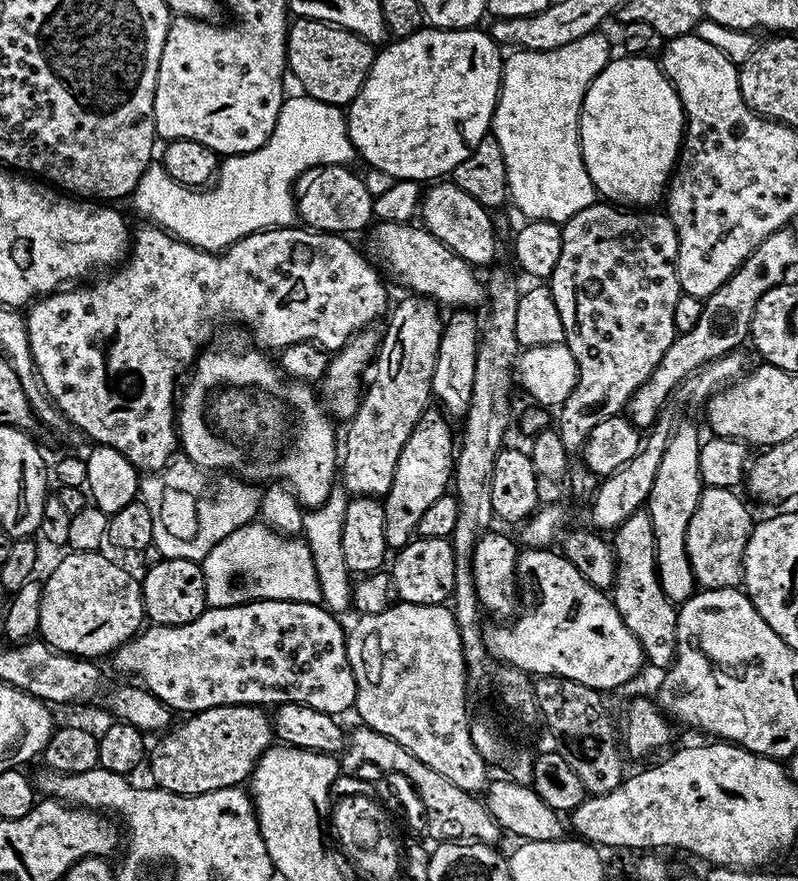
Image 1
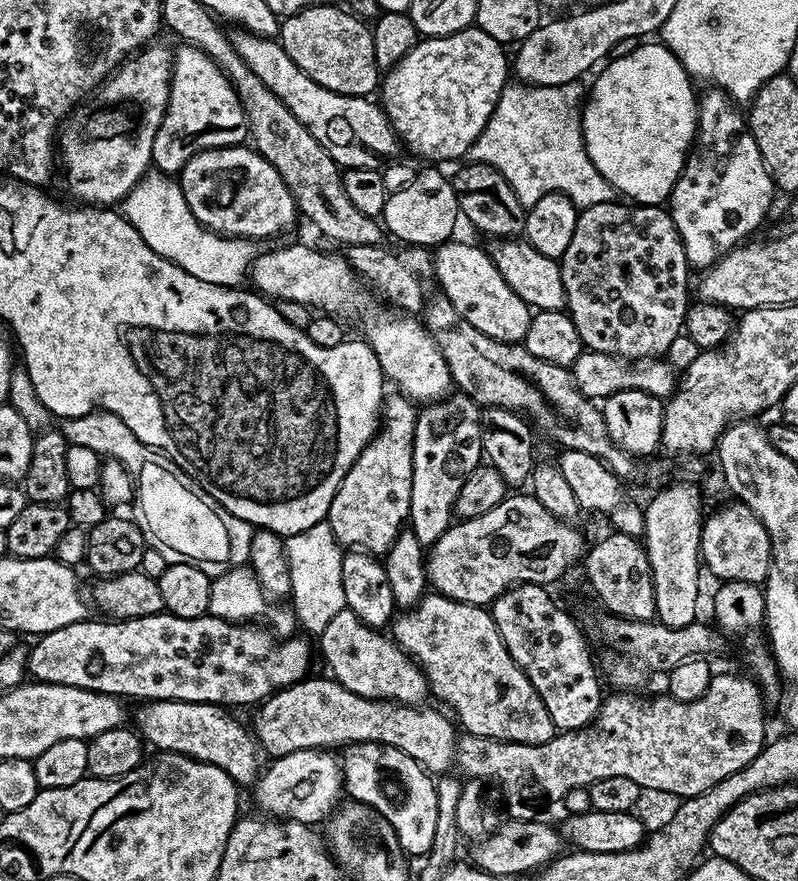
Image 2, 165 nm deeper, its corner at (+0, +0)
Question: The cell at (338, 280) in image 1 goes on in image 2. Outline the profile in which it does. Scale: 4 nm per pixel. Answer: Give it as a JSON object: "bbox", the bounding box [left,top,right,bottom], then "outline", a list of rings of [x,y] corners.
{"bbox":[346,244,434,314],"outline":[[[353,244],[347,249],[346,259],[357,276],[365,282],[371,282],[375,291],[391,307],[405,314],[420,314],[430,296],[428,287],[434,284],[433,253],[419,246],[408,246],[403,250],[405,252],[401,256],[395,256],[380,244]]]}

